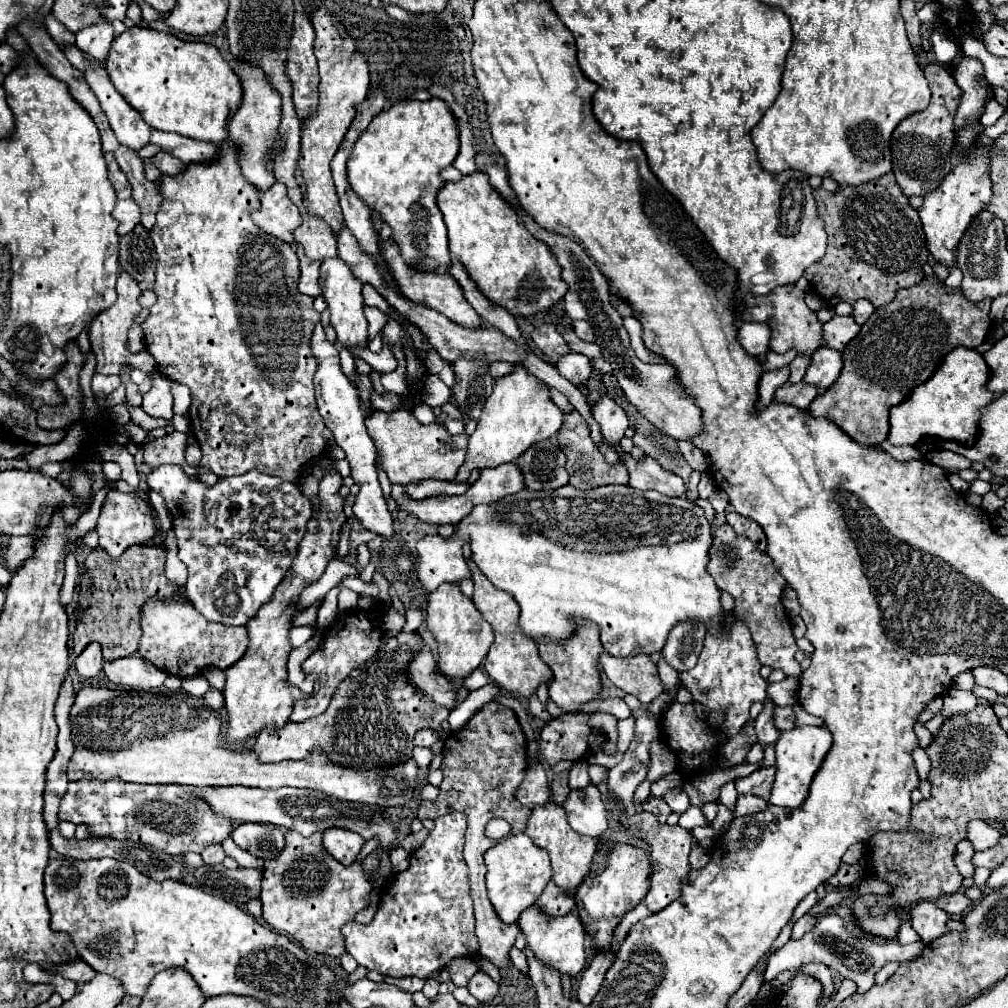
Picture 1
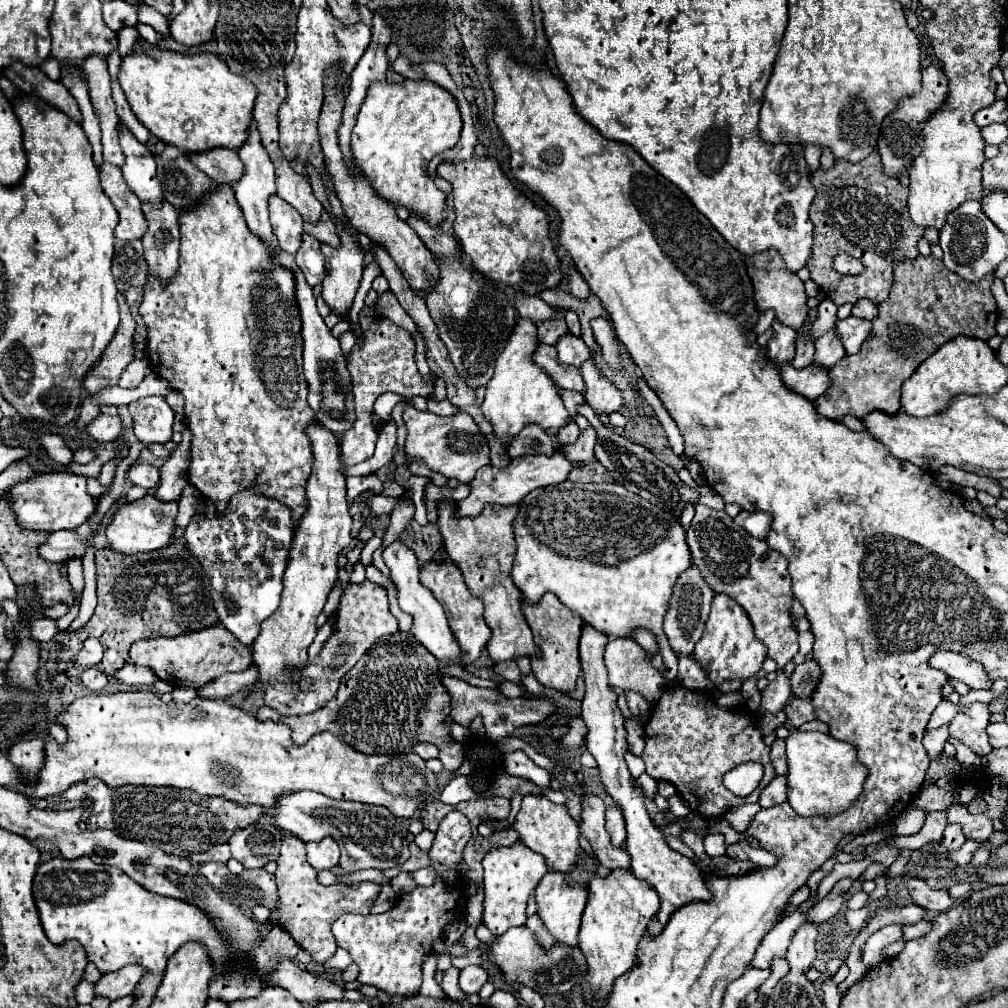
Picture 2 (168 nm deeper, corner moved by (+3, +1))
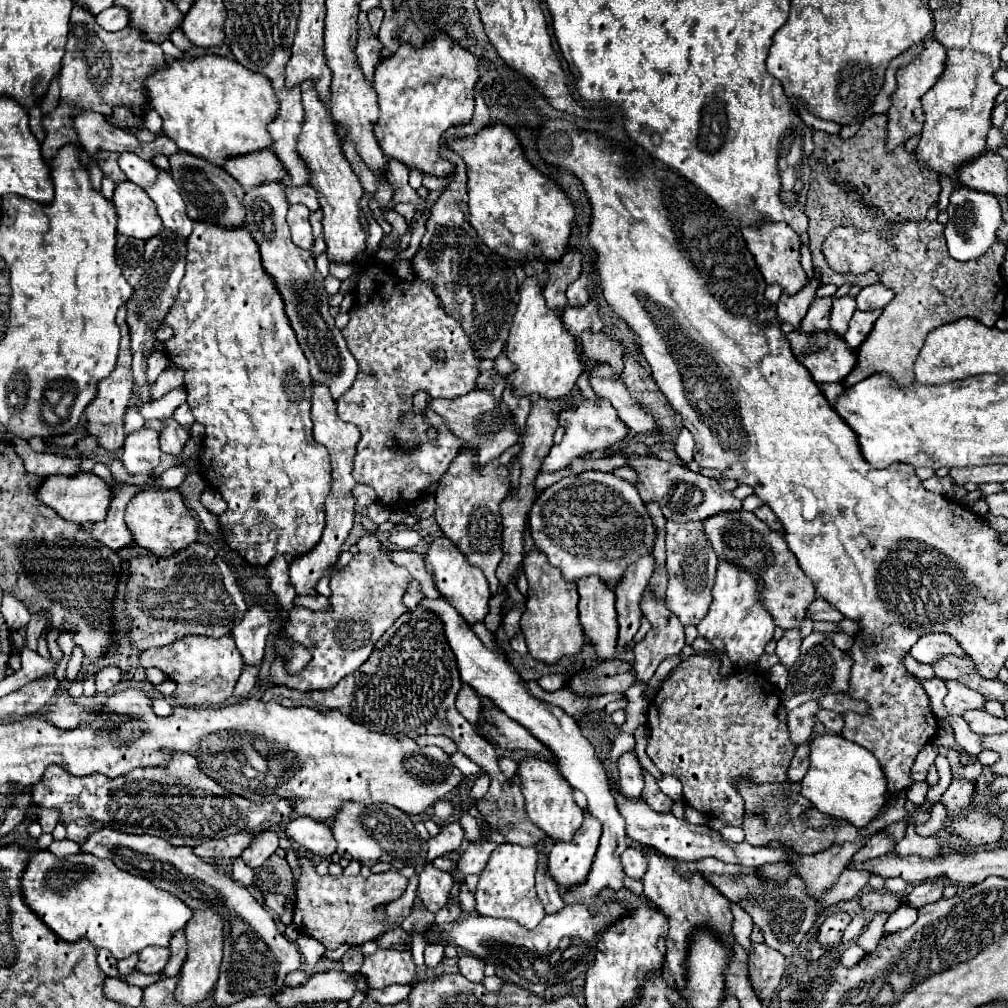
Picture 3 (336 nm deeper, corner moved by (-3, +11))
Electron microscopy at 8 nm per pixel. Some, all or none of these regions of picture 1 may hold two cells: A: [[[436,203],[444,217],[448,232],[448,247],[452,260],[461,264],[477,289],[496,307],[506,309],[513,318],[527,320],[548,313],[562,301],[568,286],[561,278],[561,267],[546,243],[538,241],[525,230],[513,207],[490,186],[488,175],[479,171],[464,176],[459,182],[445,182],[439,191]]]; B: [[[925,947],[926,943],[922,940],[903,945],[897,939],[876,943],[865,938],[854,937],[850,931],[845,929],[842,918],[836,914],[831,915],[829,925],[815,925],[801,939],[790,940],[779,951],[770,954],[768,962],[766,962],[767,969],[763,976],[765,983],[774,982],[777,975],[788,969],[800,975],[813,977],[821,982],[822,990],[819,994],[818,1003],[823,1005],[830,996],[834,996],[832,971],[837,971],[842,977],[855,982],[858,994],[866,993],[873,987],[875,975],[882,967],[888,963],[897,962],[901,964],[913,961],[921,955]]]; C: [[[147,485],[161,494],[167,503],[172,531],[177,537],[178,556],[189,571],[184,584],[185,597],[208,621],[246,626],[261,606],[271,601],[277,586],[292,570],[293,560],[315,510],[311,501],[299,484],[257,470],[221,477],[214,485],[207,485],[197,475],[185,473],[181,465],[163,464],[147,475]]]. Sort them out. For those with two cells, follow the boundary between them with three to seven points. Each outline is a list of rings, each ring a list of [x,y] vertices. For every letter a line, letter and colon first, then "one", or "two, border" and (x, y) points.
A: one
B: two, border (832, 970), (823, 962), (810, 961), (803, 963), (796, 970), (797, 972)
C: one

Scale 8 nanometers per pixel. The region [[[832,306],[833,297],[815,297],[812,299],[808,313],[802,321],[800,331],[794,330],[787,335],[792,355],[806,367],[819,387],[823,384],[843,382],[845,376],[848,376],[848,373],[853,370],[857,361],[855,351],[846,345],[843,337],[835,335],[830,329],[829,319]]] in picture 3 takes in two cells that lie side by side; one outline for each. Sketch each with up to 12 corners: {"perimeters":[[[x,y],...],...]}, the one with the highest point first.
{"perimeters":[[[815,297],[800,326],[805,334],[831,331],[833,297]],[[832,331],[787,339],[819,387],[843,382],[855,351]]]}

